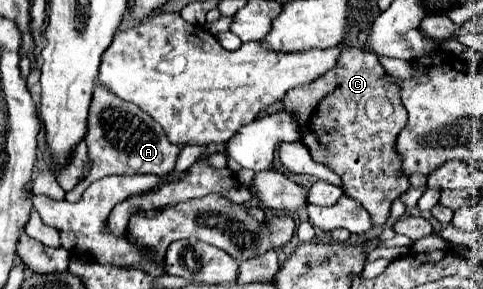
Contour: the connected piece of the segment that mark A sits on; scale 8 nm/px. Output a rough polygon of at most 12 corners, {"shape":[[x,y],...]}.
{"shape":[[95,88],[89,176],[169,176],[183,146],[139,106]]}

